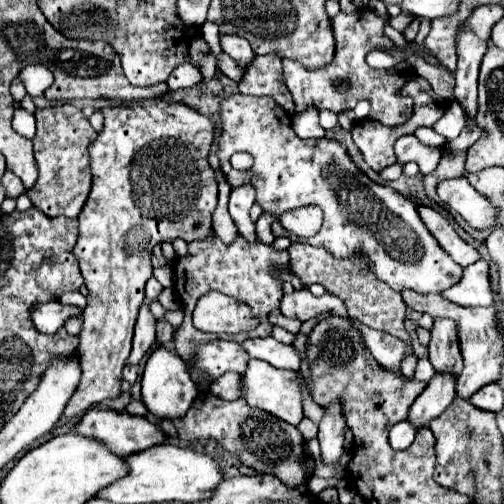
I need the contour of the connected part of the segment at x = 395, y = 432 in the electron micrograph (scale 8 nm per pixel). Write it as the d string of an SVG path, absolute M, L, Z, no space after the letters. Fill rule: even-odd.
M407 420L395 424L389 432L389 442L395 450L403 450L405 446L411 446L413 440L415 440L415 428L411 428L411 424L407 424Z

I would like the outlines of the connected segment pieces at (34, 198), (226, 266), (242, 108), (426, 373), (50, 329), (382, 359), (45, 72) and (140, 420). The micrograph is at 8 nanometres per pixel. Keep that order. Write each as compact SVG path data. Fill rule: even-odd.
M57 104L35 112L37 134L33 138L35 160L39 168L37 184L27 190L33 206L47 216L77 218L91 192L89 144L95 140L95 130L83 112L71 104Z
M211 234L205 240L199 242L191 242L189 244L189 252L183 258L177 258L175 262L175 290L181 298L181 306L185 312L185 320L183 324L175 330L175 352L183 358L183 360L191 360L193 348L197 344L205 344L211 340L219 340L219 338L227 338L223 334L205 334L199 332L193 322L193 308L197 304L197 300L211 292L211 290L219 290L227 296L233 296L237 300L247 302L255 316L261 320L259 328L253 330L255 338L265 338L271 336L273 324L269 322L269 314L279 308L279 302L283 298L283 280L275 278L271 274L271 270L283 270L283 272L293 272L291 270L291 258L287 250L275 250L273 246L263 244L261 240L255 242L247 242L241 234L237 234L237 238L231 244L223 244L215 234Z
M227 96L220 104L219 113L223 118L223 130L217 140L221 170L231 186L247 182L257 186L261 180L265 182L265 188L255 188L257 204L265 212L277 216L273 222L275 236L323 246L339 258L361 252L371 260L375 276L389 284L395 292L415 290L419 294L439 294L461 280L463 268L451 260L451 256L425 228L417 206L393 188L379 186L369 180L359 168L355 168L345 146L327 138L301 140L291 128L291 116L273 100L267 100L267 96ZM235 152L253 154L255 164L249 172L233 170L229 158ZM307 204L321 206L325 220L315 236L299 238L279 224L279 216Z
M425 356L419 358L419 360L417 360L417 366L415 366L415 380L423 380L423 382L427 382L427 380L431 380L431 376L433 376L431 362L429 362Z
M59 300L37 304L37 308L31 310L31 318L35 322L35 328L43 334L55 334L59 328L65 326L69 318L81 316L81 310L77 306L61 304Z
M351 320L351 324L355 328L359 328L361 332L361 338L365 342L365 346L369 348L369 352L373 354L373 358L385 366L385 368L391 368L395 374L397 368L399 368L399 362L403 360L403 344L399 344L399 340L387 336L385 332L375 332L371 328L367 328L365 324L361 324L359 320Z
M29 64L27 68L23 68L23 72L19 74L19 78L23 80L27 94L31 98L41 96L51 84L53 84L53 74L45 64Z
M91 408L83 416L83 420L77 424L77 434L101 440L119 456L131 456L135 452L143 452L143 450L163 444L167 440L167 436L159 428L159 424L155 424L143 416L133 416L127 412L115 412L115 410L103 410L103 408Z

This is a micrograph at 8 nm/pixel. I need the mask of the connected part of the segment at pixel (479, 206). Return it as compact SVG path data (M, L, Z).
M465 177L440 182L437 194L441 201L451 210L459 212L473 228L485 230L495 226L498 211L489 200L472 188Z

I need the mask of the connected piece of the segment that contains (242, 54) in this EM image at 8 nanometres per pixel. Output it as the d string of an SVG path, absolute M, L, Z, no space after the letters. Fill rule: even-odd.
M221 34L219 36L219 42L221 42L221 48L225 54L229 54L231 58L235 58L243 68L249 64L251 56L255 56L251 52L251 46L247 44L247 40L239 38L239 36L227 36L227 34Z

